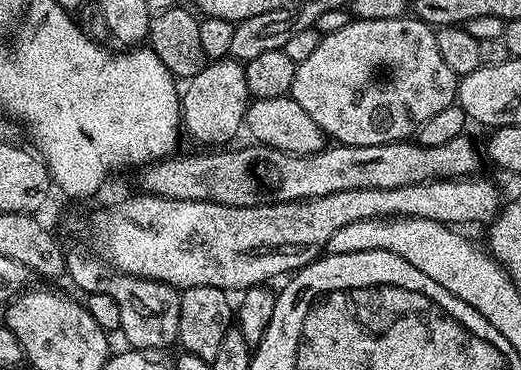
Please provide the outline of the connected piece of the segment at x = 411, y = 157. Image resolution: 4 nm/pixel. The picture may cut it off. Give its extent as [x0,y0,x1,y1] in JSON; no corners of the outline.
[138,134,481,207]

